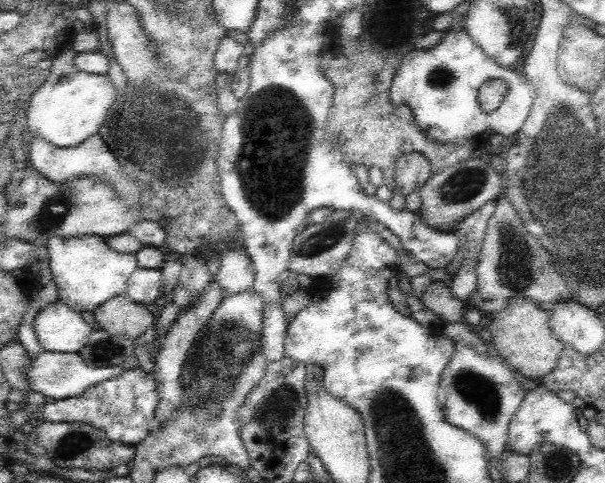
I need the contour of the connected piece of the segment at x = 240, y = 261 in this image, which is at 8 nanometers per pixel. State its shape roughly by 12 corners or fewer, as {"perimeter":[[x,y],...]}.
{"perimeter":[[244,247],[220,253],[216,280],[224,296],[252,288],[255,270]]}

